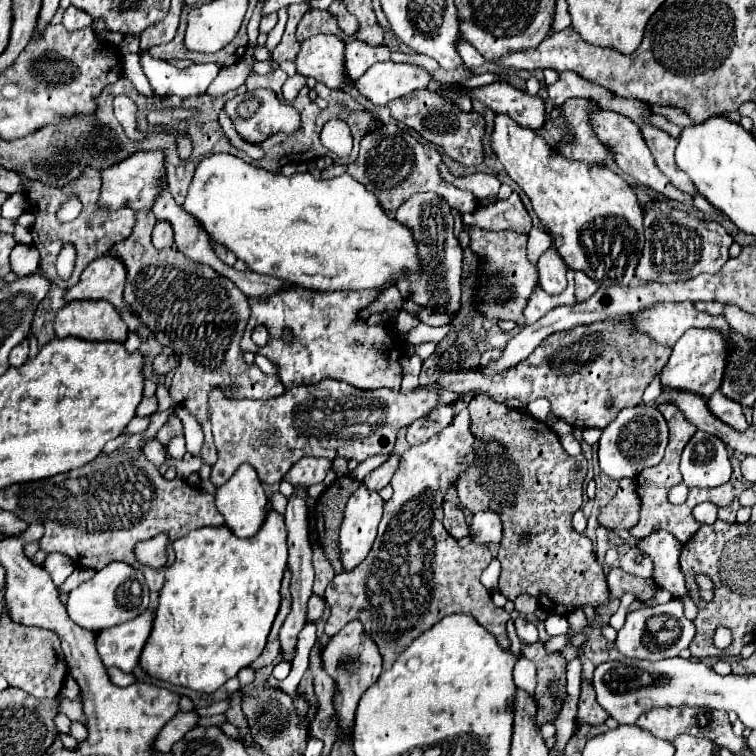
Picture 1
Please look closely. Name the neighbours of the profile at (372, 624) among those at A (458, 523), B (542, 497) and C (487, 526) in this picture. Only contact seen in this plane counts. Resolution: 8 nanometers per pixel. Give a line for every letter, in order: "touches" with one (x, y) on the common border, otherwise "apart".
A: touches (443, 524)
B: touches (485, 464)
C: touches (480, 543)

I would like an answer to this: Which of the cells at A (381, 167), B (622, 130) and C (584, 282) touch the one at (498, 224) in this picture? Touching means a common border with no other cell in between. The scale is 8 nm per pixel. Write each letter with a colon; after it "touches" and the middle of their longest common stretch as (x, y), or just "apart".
A: touches (470, 211)
B: apart
C: apart

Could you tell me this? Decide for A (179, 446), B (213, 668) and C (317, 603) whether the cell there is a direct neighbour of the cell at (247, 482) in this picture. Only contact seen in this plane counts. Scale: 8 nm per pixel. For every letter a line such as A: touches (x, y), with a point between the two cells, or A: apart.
A: apart
B: touches (250, 535)
C: apart

